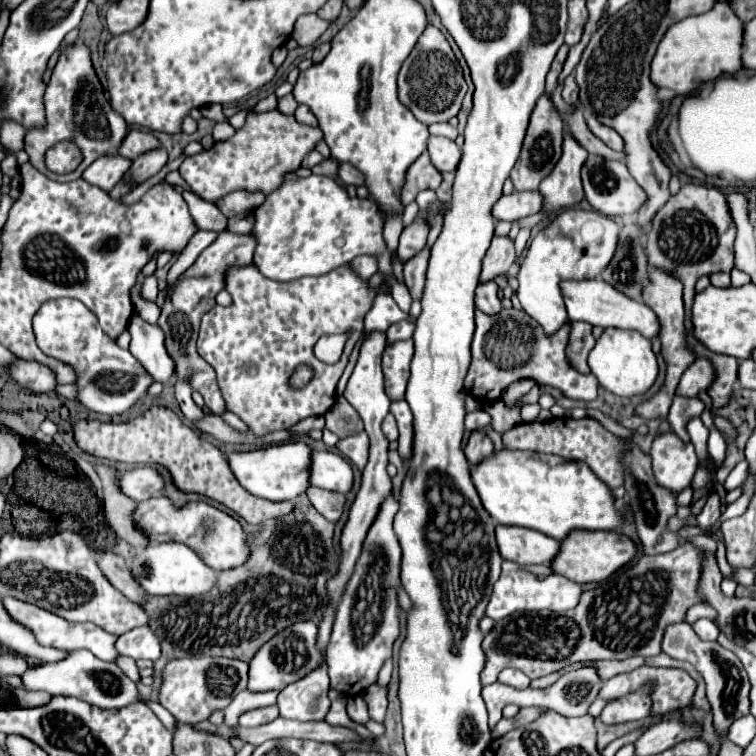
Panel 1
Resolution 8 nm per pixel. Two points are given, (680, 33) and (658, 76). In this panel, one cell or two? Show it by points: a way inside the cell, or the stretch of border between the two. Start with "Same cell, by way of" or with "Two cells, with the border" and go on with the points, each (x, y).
Same cell, by way of (678, 52)

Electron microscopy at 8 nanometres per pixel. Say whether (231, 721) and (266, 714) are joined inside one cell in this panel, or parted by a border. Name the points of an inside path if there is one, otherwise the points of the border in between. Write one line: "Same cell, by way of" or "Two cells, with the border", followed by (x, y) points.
Two cells, with the border (239, 726), (239, 718), (244, 713), (246, 713), (246, 711), (253, 711), (254, 709), (259, 709), (260, 707), (272, 706), (276, 704)

